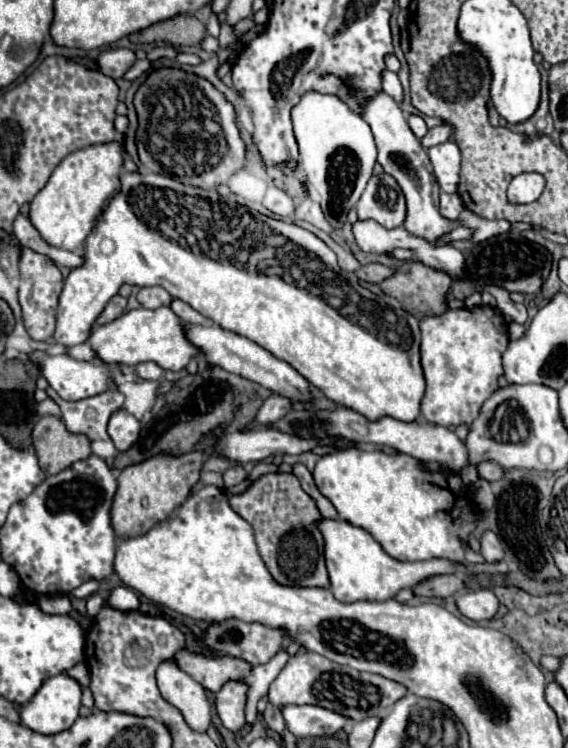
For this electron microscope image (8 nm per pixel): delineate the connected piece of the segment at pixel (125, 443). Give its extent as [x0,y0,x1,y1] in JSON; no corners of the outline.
[108,408,140,452]

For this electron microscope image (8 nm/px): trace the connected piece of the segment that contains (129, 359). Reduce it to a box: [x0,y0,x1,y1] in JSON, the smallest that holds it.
[88,306,198,370]

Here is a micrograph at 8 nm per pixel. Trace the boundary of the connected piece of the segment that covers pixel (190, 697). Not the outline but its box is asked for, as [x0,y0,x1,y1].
[156,660,210,732]

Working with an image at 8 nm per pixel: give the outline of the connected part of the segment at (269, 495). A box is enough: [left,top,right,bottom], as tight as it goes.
[230,474,330,588]

